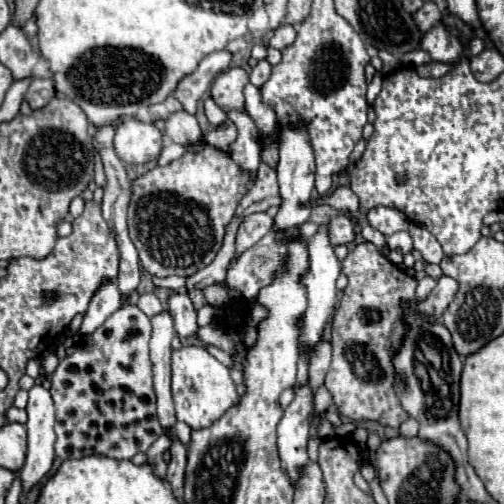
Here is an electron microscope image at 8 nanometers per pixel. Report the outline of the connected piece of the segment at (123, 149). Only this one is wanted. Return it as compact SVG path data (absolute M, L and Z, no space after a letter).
M127 118L117 126L113 148L125 164L147 164L159 158L163 136L155 124Z

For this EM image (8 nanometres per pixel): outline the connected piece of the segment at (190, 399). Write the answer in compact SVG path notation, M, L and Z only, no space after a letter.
M181 346L179 350L173 350L171 368L171 390L177 420L189 424L193 430L211 426L217 418L221 418L227 412L227 408L237 404L239 394L235 390L235 382L231 380L227 366L221 364L215 356L211 356L205 346Z

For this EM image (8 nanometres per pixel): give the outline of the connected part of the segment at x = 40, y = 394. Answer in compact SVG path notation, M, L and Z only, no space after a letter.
M35 384L29 390L27 402L27 460L21 468L23 488L29 490L35 486L49 470L55 460L55 406L51 394L41 384Z

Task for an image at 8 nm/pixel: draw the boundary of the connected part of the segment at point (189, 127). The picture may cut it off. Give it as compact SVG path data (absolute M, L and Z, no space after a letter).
M175 112L165 122L165 136L175 144L185 146L185 150L189 152L201 152L207 146L195 116L187 112Z

